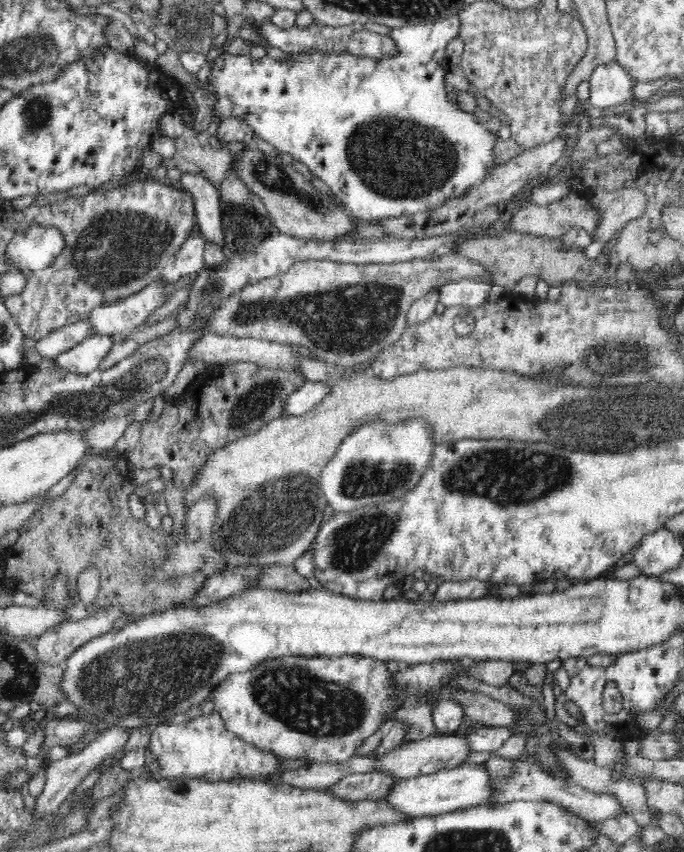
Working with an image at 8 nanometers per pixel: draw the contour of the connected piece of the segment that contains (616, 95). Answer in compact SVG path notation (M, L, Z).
M616 60L600 64L589 79L590 104L600 108L616 106L633 99L632 89L638 82Z

